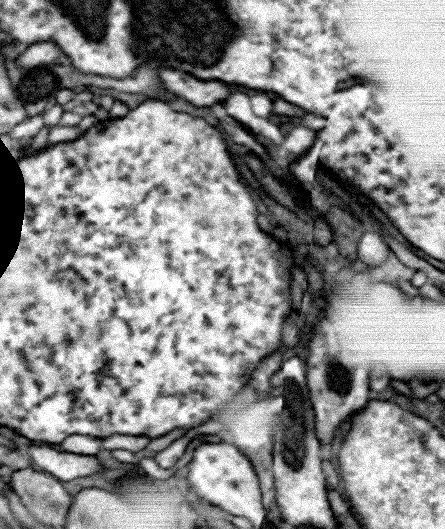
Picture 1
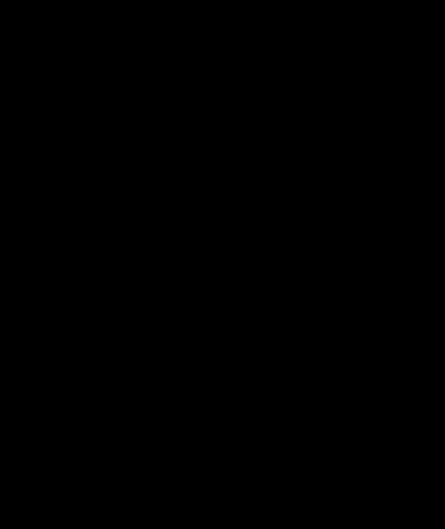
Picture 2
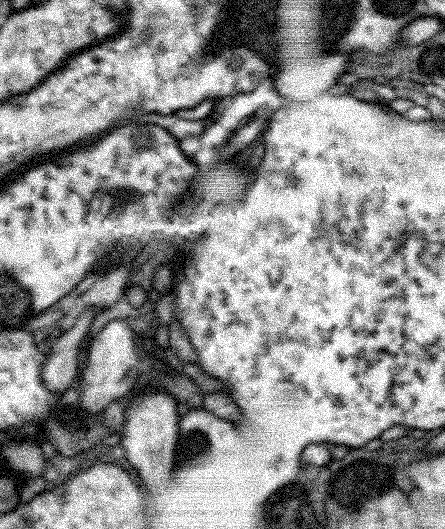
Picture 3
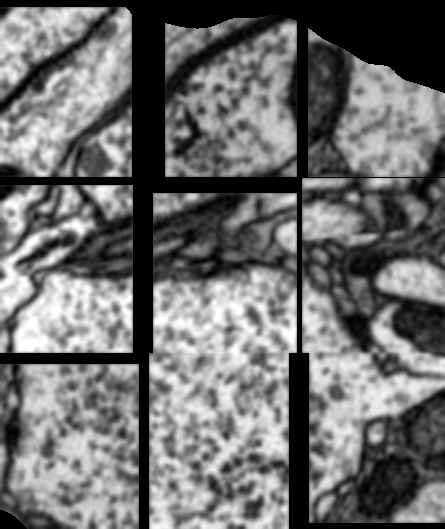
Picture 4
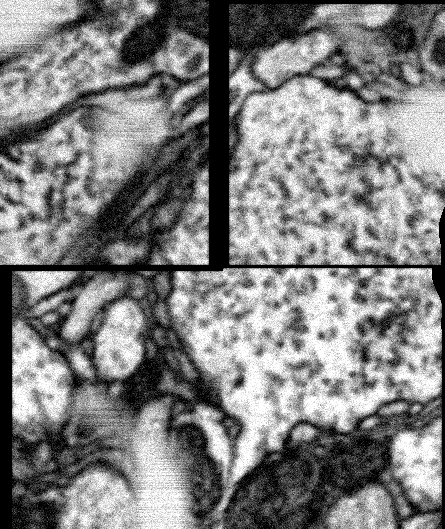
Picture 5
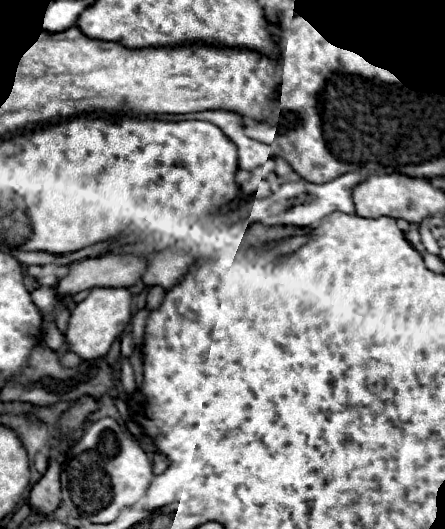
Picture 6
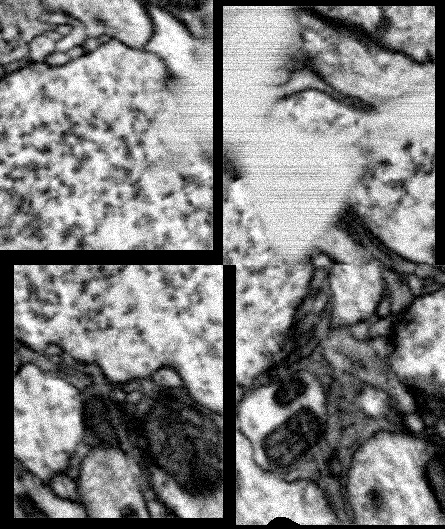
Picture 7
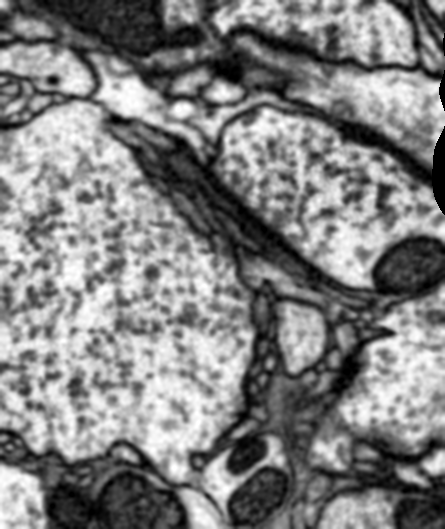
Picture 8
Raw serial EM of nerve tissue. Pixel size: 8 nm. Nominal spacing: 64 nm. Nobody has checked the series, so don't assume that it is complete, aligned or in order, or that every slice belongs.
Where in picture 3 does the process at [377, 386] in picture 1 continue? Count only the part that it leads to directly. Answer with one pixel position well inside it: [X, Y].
[113, 417]

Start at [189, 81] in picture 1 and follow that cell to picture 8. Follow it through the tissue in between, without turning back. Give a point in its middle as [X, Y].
[54, 69]

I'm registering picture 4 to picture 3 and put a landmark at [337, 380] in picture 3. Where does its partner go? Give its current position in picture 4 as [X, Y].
[279, 432]

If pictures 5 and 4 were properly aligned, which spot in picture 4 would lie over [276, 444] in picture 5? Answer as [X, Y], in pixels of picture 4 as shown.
[394, 411]

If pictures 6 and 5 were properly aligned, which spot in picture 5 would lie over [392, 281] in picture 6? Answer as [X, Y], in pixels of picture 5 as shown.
[337, 129]

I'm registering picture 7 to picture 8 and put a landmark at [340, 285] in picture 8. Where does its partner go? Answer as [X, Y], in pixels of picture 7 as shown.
[400, 258]

